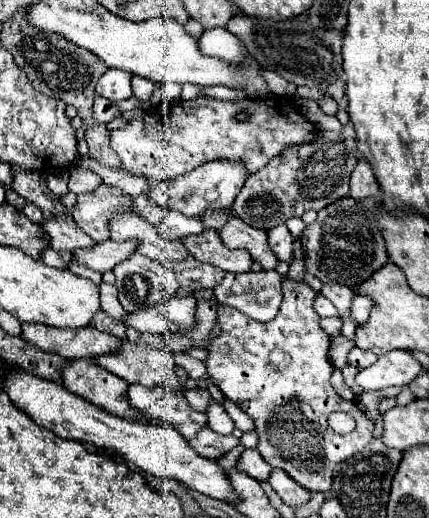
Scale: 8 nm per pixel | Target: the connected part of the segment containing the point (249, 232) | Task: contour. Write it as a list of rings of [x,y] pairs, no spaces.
[[[231,218],[225,228],[219,232],[221,240],[229,248],[243,248],[251,254],[255,262],[265,266],[263,270],[275,270],[277,268],[277,256],[267,244],[267,232],[265,230],[255,230],[253,226],[245,226],[239,218]]]

